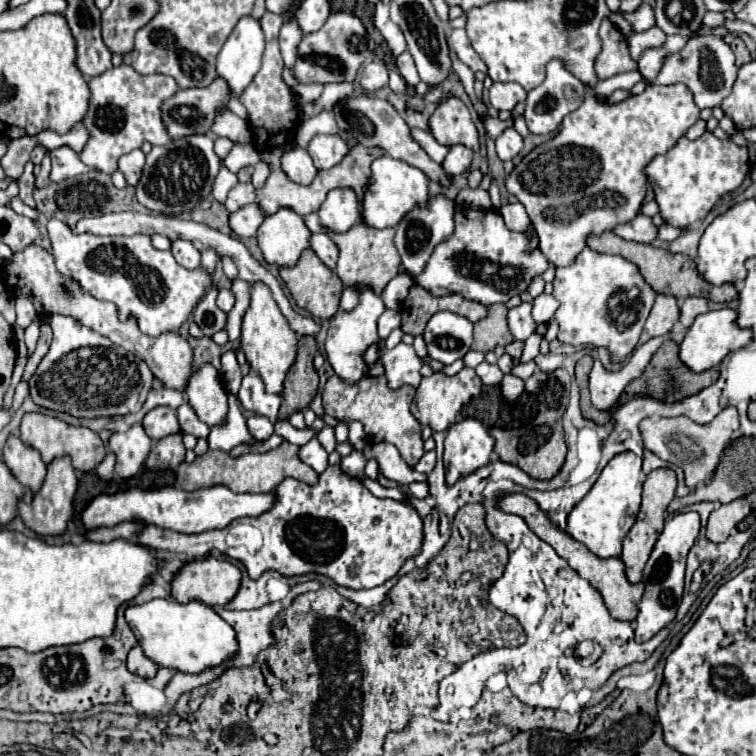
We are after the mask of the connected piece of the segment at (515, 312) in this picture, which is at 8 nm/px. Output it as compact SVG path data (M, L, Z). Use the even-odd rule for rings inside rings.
M521 303L509 309L507 321L509 321L509 331L519 341L525 341L531 333L535 333L535 327L537 327L537 323L531 317L531 303Z

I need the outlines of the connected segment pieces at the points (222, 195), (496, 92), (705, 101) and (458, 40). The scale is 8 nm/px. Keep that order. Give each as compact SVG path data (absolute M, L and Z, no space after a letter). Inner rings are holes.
M221 165L219 173L217 173L217 177L215 177L215 183L213 183L213 191L211 191L213 201L217 201L217 203L225 203L227 193L237 185L237 181L239 181L237 175L231 173L225 165Z
M493 83L489 95L491 95L491 105L499 111L501 109L513 111L513 107L527 98L527 92L517 83Z
M699 35L687 41L687 45L669 57L665 61L663 69L655 77L653 85L673 85L673 83L685 83L695 97L697 107L717 107L721 101L731 93L731 87L737 79L737 65L735 65L735 55L731 47L723 41L723 35Z
M453 29L451 31L451 35L449 35L449 47L457 53L457 57L461 59L461 63L465 63L471 71L483 71L483 73L487 73L487 65L479 59L479 55L475 53L475 49L471 47L465 29Z

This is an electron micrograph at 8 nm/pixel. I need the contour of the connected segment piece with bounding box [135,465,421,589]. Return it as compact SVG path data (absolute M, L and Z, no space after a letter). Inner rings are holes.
M329 465L315 485L287 477L275 487L273 495L275 503L269 511L259 517L237 519L225 529L185 535L147 525L135 535L135 541L151 551L171 551L187 559L201 559L217 549L239 559L251 579L257 579L267 569L275 569L281 575L321 573L349 589L371 589L385 583L421 549L419 513L405 501L373 497L359 479L345 475L339 465ZM237 523L249 523L261 531L263 543L255 553L249 553L245 547L227 547L225 537Z

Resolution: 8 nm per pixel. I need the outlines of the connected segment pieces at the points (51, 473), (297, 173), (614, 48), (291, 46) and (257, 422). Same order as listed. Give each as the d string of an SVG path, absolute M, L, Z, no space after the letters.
M67 455L53 459L47 465L47 477L45 477L41 489L33 495L33 501L29 505L23 505L23 501L19 503L19 515L21 515L23 523L39 535L63 533L67 529L67 521L71 519L71 513L73 513L73 495L77 491L77 485L77 475L71 465L71 459Z
M297 147L293 151L285 151L283 159L281 159L281 167L291 181L301 183L301 185L309 185L313 181L313 177L317 175L313 161L303 147Z
M605 17L599 29L603 49L595 59L595 73L599 79L609 79L613 75L635 71L637 63L629 57L629 45L623 33Z
M293 19L283 23L281 33L279 33L279 47L281 47L281 55L287 67L293 67L293 61L297 59L297 45L301 37L303 33L301 29L297 29L297 25L293 25Z
M251 415L251 417L247 417L247 427L249 427L249 433L255 439L259 439L259 441L265 441L265 439L269 439L273 435L273 425L263 415Z

